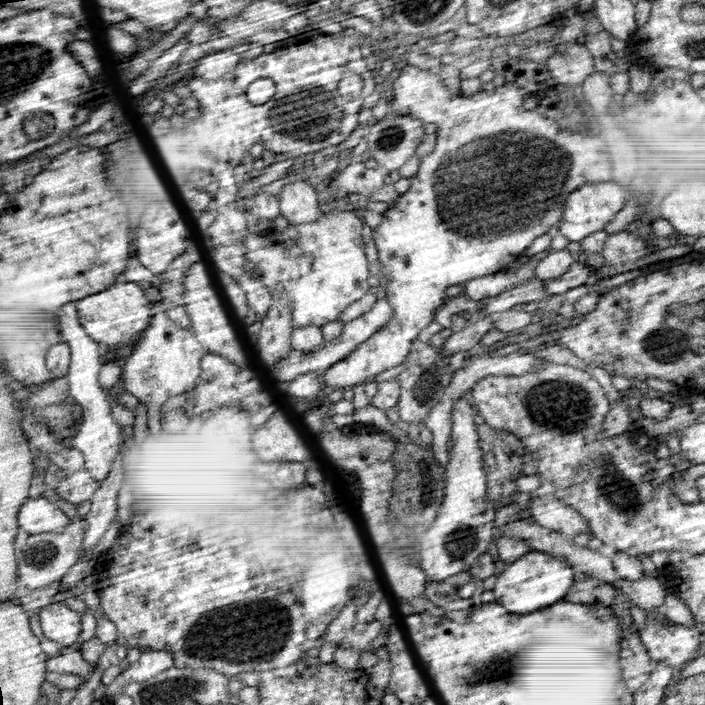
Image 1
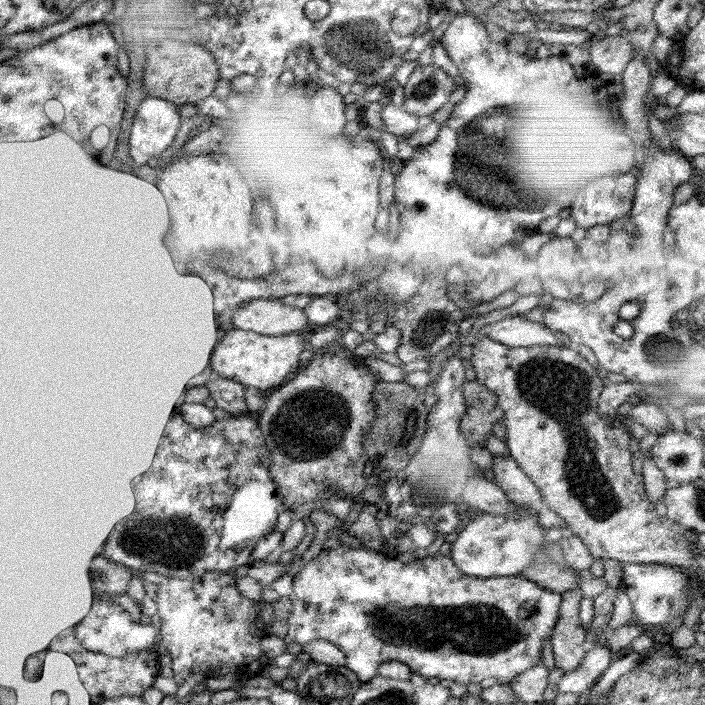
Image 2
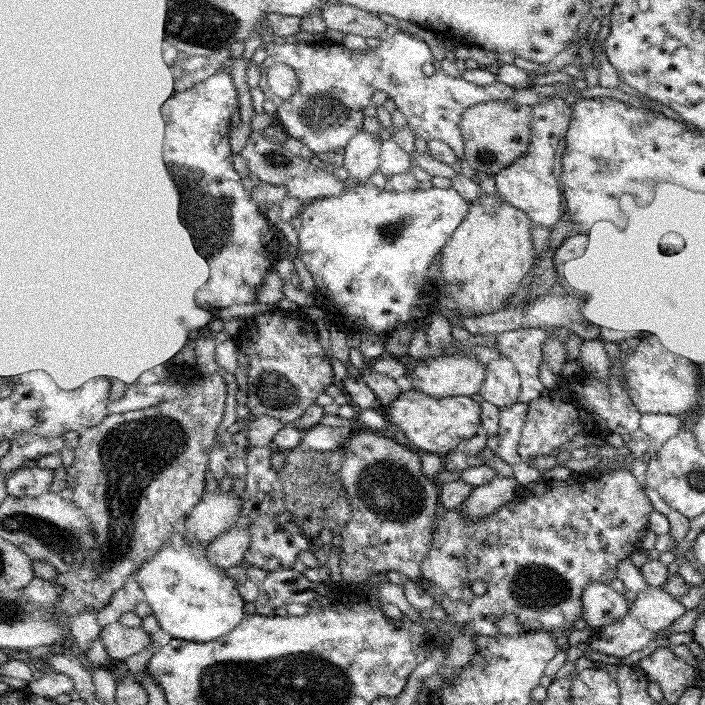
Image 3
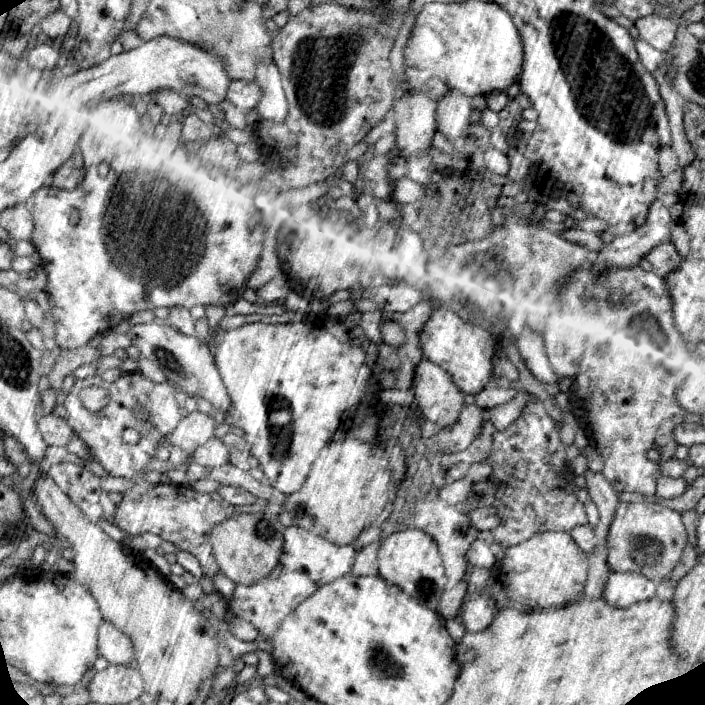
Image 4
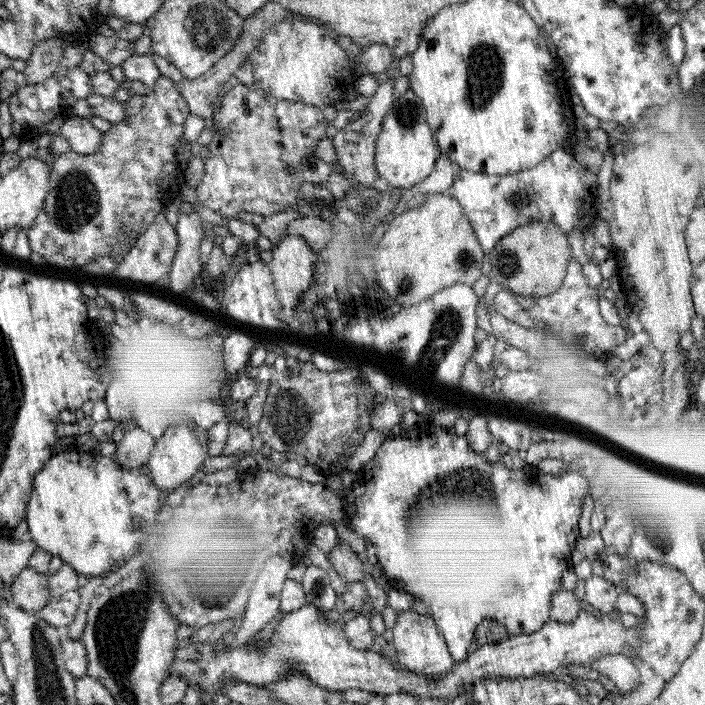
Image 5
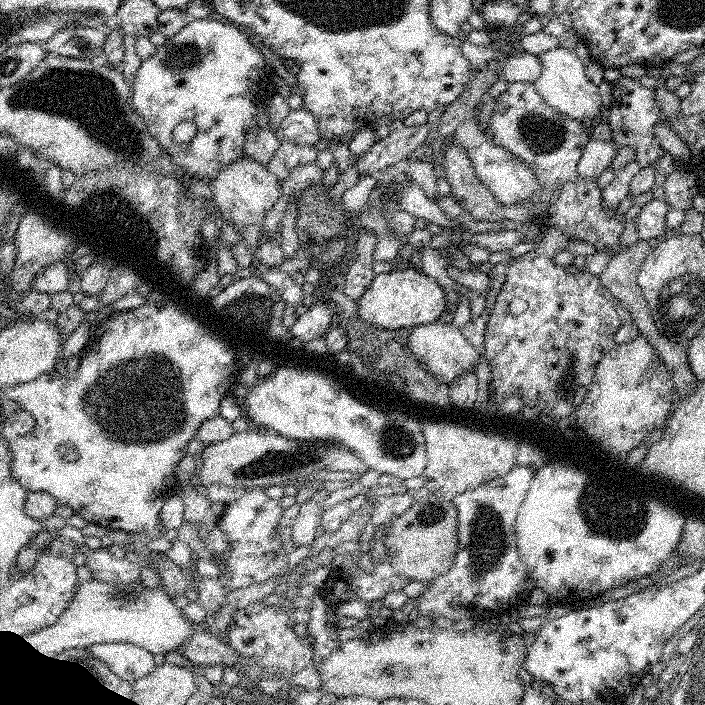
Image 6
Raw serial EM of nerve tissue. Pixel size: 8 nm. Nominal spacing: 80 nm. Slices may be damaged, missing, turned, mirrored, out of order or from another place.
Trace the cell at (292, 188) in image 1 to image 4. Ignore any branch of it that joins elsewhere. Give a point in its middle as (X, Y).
(192, 431)

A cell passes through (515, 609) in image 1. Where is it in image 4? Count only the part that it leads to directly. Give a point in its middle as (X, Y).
(474, 46)

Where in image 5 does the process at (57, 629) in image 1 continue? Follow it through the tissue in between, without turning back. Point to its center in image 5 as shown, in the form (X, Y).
(137, 3)

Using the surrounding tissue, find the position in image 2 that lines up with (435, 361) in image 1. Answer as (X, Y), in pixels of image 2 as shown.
(443, 311)

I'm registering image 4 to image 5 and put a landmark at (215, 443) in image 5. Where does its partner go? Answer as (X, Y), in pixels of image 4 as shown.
(387, 171)

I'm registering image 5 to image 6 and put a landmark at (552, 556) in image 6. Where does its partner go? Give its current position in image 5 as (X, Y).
(529, 124)

